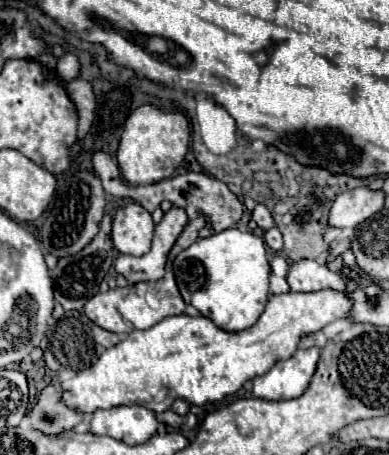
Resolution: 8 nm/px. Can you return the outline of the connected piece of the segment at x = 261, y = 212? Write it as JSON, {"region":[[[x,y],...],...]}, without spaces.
{"region":[[[257,204],[257,206],[255,206],[253,220],[255,220],[255,224],[257,224],[261,230],[269,230],[269,228],[275,226],[275,222],[273,222],[273,218],[271,218],[271,212],[269,212],[269,208],[267,208],[265,204]]]}

